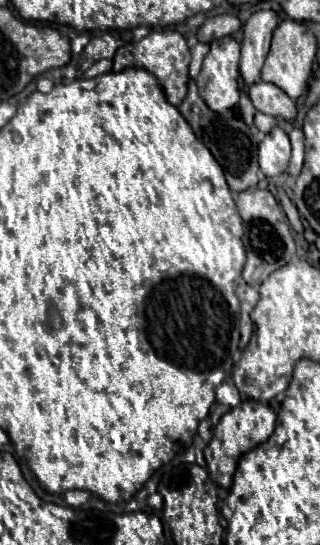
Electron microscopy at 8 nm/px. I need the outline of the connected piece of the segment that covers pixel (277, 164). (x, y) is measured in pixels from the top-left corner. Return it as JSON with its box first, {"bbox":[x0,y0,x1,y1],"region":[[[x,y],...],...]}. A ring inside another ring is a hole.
{"bbox":[258,126,290,178],"region":[[[274,126],[264,136],[264,140],[258,146],[260,170],[266,176],[274,178],[274,176],[286,172],[288,160],[290,160],[290,140],[288,140],[288,134],[282,128]]]}

